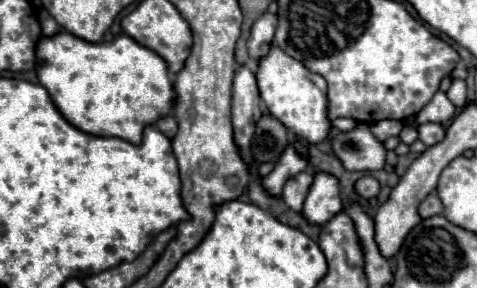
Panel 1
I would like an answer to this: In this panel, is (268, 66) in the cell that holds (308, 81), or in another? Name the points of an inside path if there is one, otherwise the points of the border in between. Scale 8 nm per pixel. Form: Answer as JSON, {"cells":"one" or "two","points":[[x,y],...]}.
{"cells":"one","points":[[307,87],[285,90]]}

